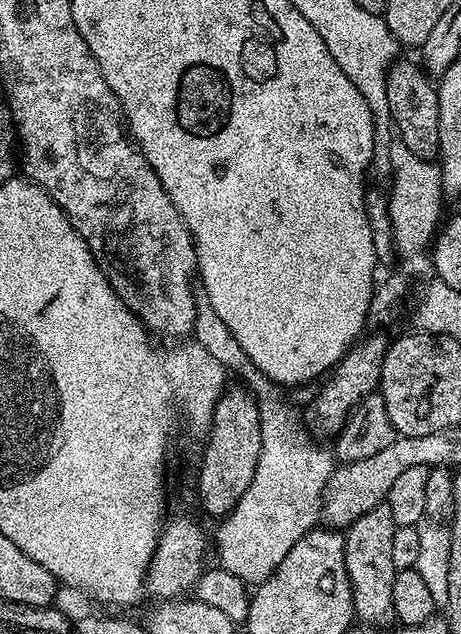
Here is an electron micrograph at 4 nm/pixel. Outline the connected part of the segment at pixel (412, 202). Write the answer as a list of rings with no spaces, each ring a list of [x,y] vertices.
[[[400,141],[392,142],[388,149],[391,169],[388,200],[394,250],[398,256],[415,257],[424,249],[426,252],[441,223],[439,217],[445,201],[441,170],[434,162],[417,157]]]

